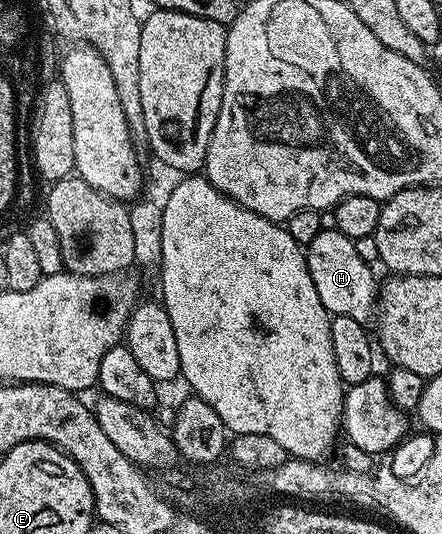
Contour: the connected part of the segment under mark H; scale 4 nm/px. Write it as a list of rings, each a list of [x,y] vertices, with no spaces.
[[[333,226],[323,227],[312,242],[305,245],[306,272],[312,274],[312,286],[316,286],[316,294],[320,294],[320,302],[324,302],[327,313],[331,317],[351,316],[366,322],[375,315],[378,298],[379,281],[374,281],[375,269],[356,254],[353,240],[349,240],[343,232]]]

